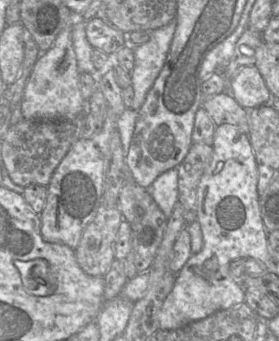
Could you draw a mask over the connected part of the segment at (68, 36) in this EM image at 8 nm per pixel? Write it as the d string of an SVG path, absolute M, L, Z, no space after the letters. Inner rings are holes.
M72 25L65 27L53 45L41 53L25 85L21 112L26 120L71 120L86 110L79 85L79 68L72 42Z

